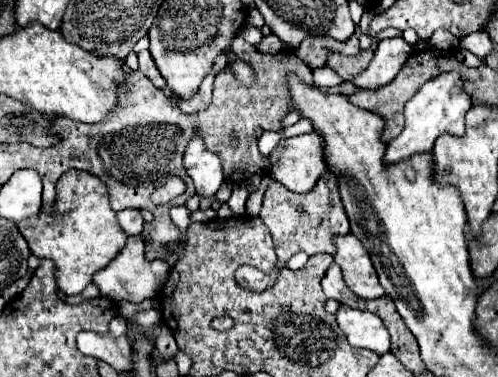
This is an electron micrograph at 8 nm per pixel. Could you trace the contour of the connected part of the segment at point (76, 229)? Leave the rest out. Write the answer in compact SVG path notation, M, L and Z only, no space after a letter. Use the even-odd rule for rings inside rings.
M85 170L65 172L57 180L53 212L47 214L41 208L35 216L19 222L17 228L27 240L31 254L53 260L57 288L65 294L79 294L87 284L91 284L93 274L99 268L105 268L127 240L127 234L115 220L115 212L109 208L105 184Z

